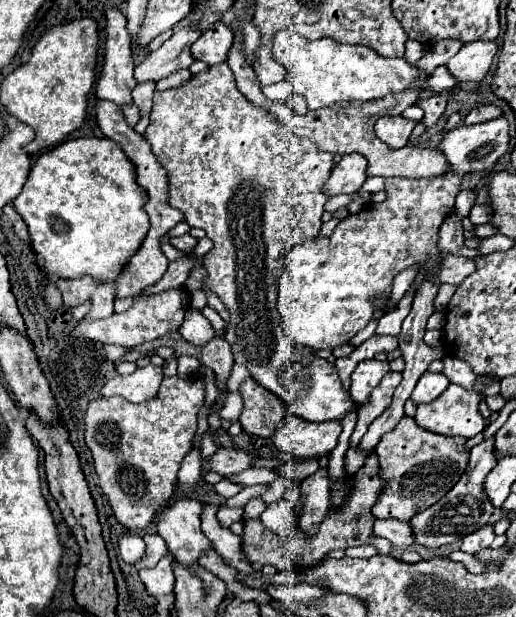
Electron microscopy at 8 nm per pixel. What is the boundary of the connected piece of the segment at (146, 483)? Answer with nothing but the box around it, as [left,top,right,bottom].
[84,377,204,529]

